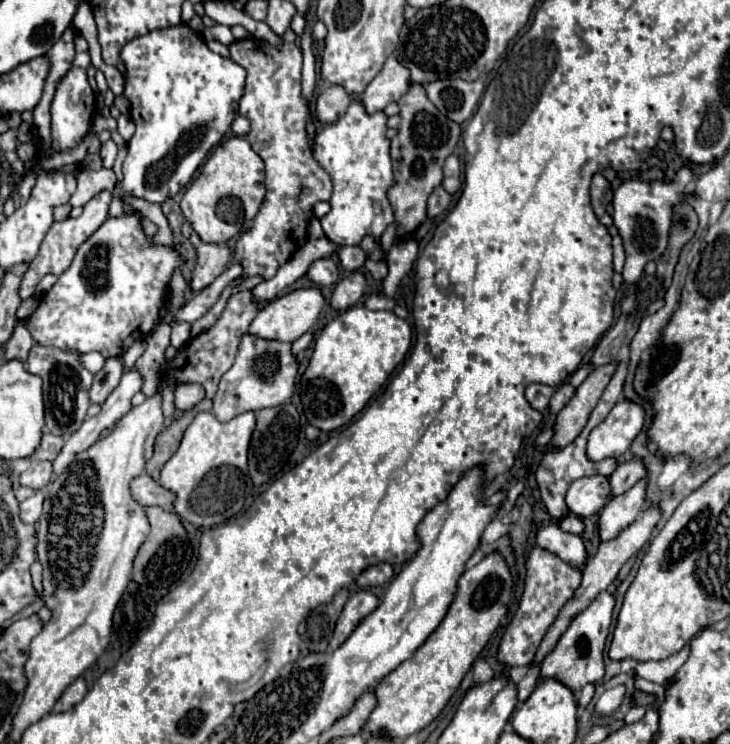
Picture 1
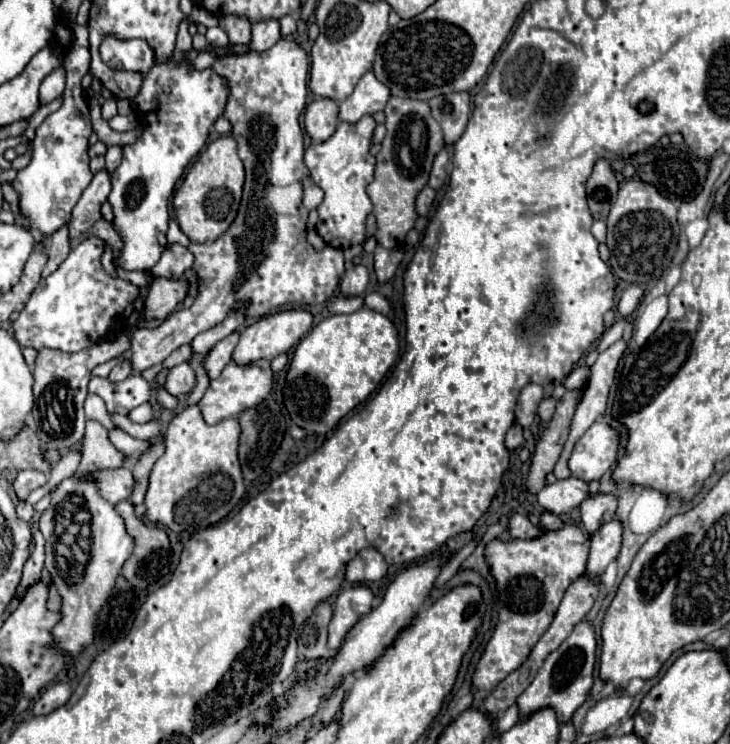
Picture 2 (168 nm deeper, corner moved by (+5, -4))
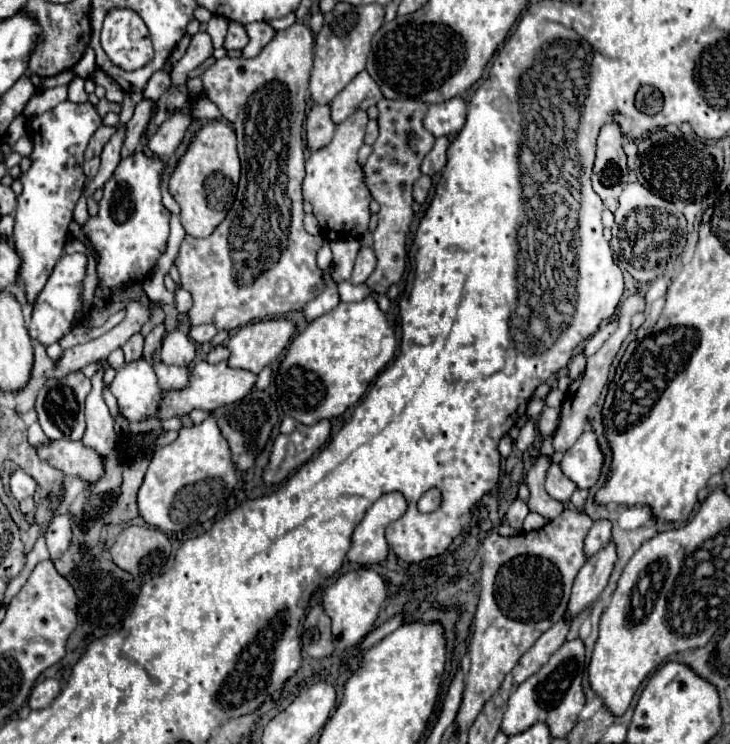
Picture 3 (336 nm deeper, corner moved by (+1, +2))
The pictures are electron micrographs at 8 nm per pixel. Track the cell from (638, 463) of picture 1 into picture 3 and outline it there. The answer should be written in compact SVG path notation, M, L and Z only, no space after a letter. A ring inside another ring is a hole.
M609 519L595 521L585 537L585 555L587 557L595 555L609 541L609 537L611 537L611 521Z

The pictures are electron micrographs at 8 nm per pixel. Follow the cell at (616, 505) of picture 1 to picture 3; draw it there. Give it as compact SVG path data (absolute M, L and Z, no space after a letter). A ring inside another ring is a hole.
M607 541L601 553L595 553L593 557L587 559L587 563L581 567L573 583L573 593L567 609L569 617L579 615L587 605L591 605L601 595L613 571L615 559L617 559L617 549L613 541Z

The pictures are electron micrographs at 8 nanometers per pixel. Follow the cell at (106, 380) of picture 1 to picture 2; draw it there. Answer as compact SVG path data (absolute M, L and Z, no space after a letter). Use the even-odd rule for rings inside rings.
M123 361L123 363L119 363L119 365L115 365L115 367L113 367L113 371L111 371L109 379L113 379L113 381L127 379L127 377L131 375L131 371L133 371L133 367L131 367L131 361Z

